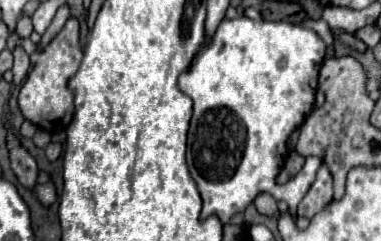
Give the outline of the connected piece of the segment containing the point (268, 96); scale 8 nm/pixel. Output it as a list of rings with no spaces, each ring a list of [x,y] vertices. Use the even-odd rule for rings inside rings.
[[[233,18],[233,20],[221,20],[217,26],[215,34],[203,42],[201,50],[195,54],[191,66],[179,76],[179,90],[185,92],[193,100],[193,118],[191,118],[191,128],[189,128],[189,138],[187,138],[187,166],[191,172],[191,178],[197,184],[197,190],[203,198],[203,210],[201,218],[207,218],[211,214],[219,216],[221,222],[229,222],[233,214],[243,212],[263,190],[269,190],[273,182],[277,180],[277,174],[287,158],[287,138],[289,134],[305,122],[309,112],[313,110],[315,102],[315,92],[317,92],[317,72],[319,66],[325,58],[325,42],[319,38],[319,34],[311,28],[303,28],[299,24],[291,22],[269,22],[269,20],[251,20],[251,18]]]

